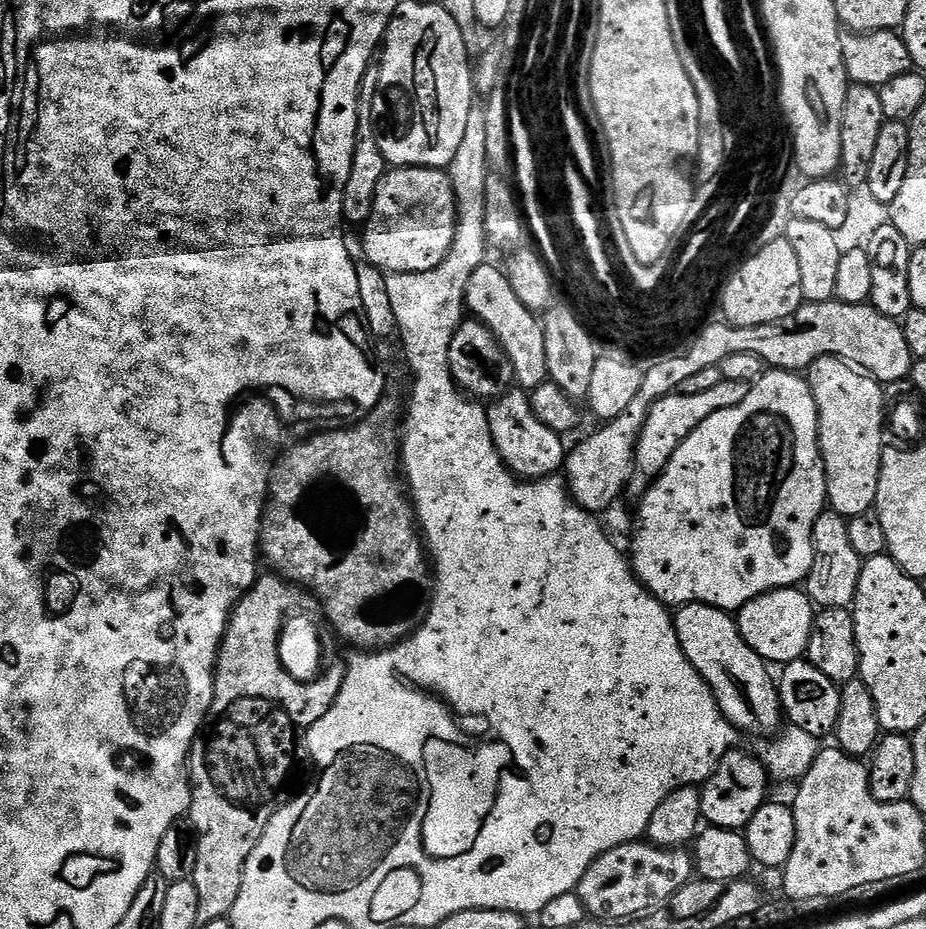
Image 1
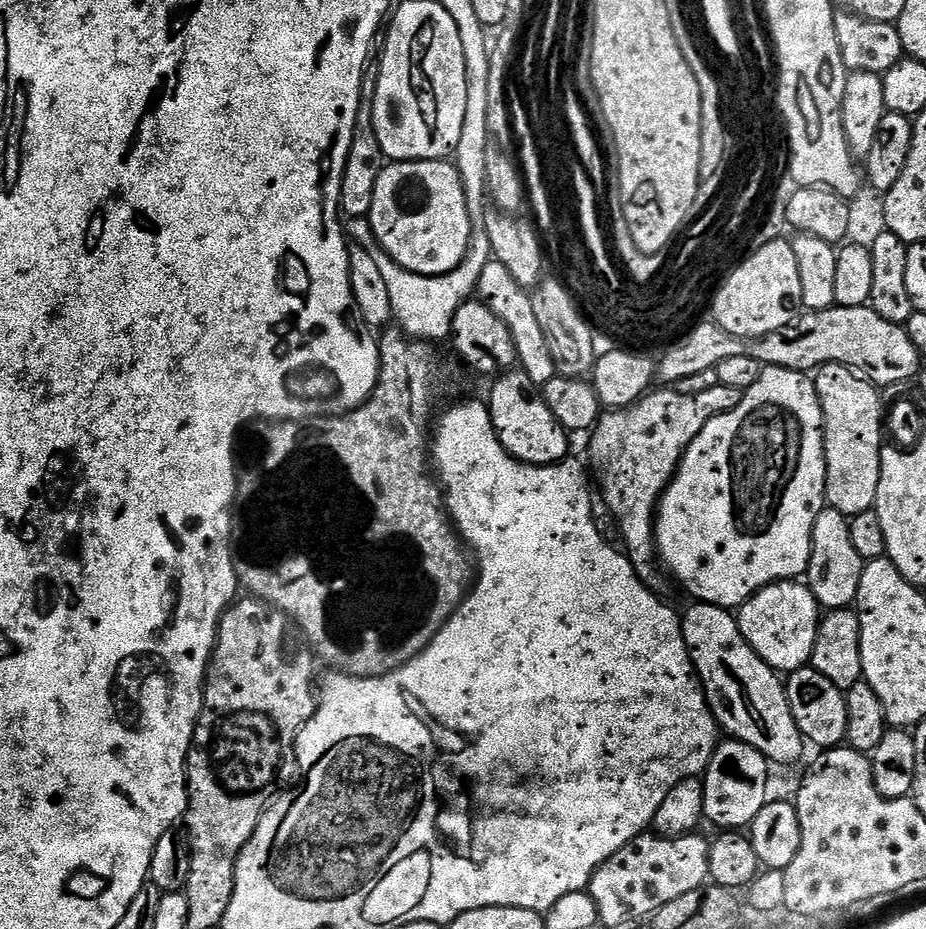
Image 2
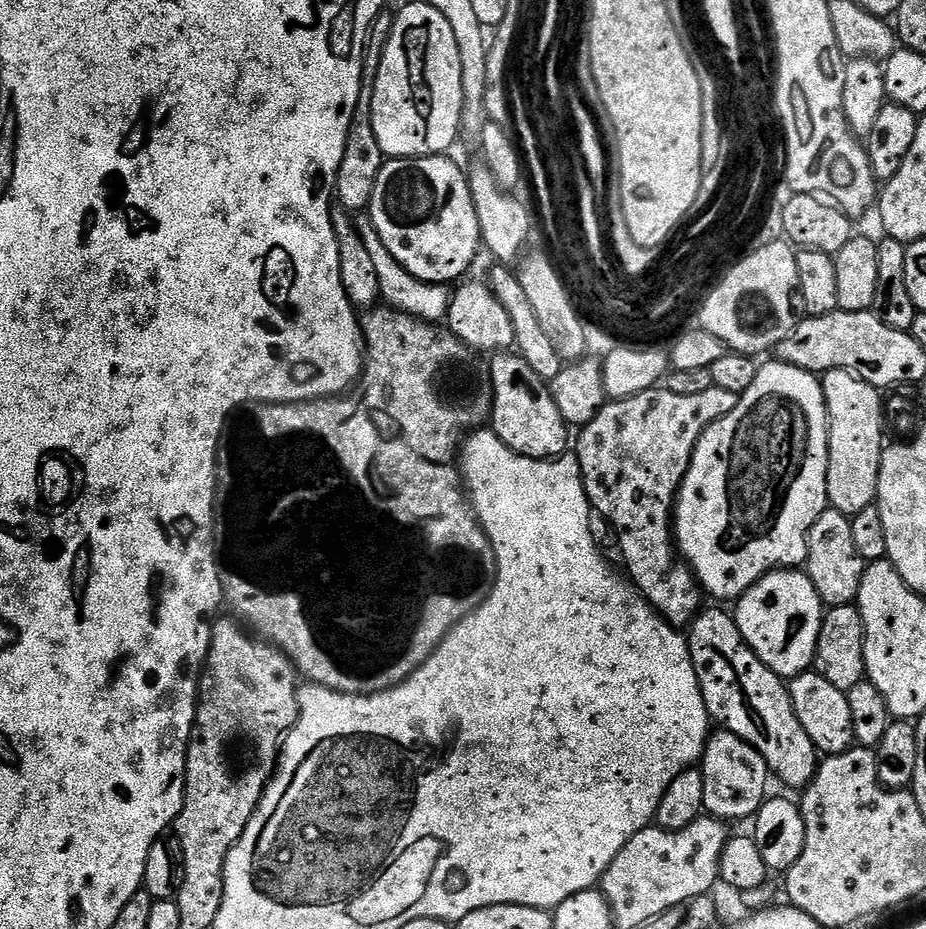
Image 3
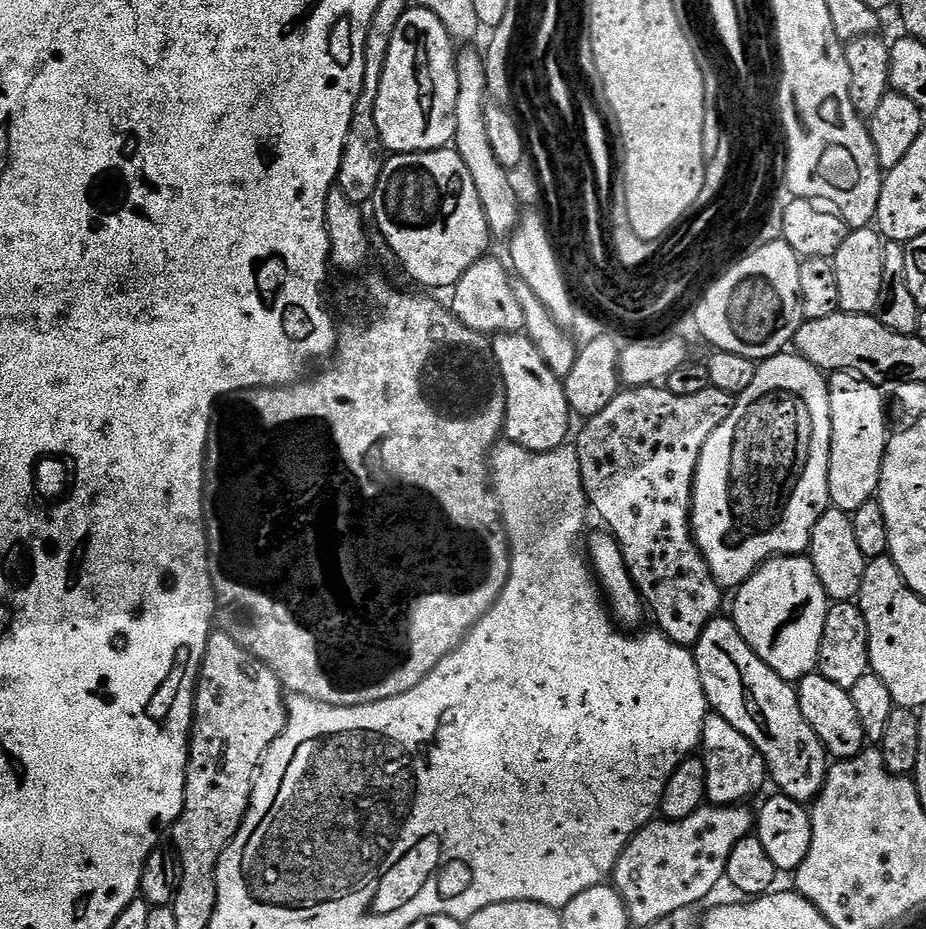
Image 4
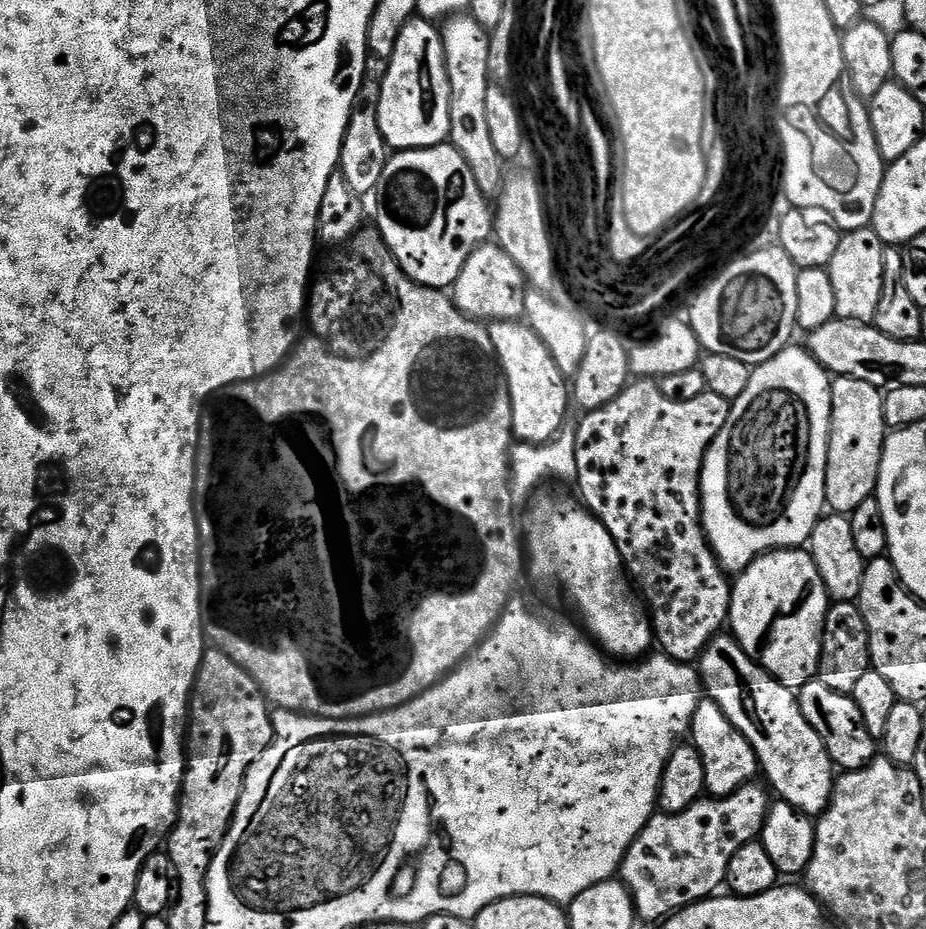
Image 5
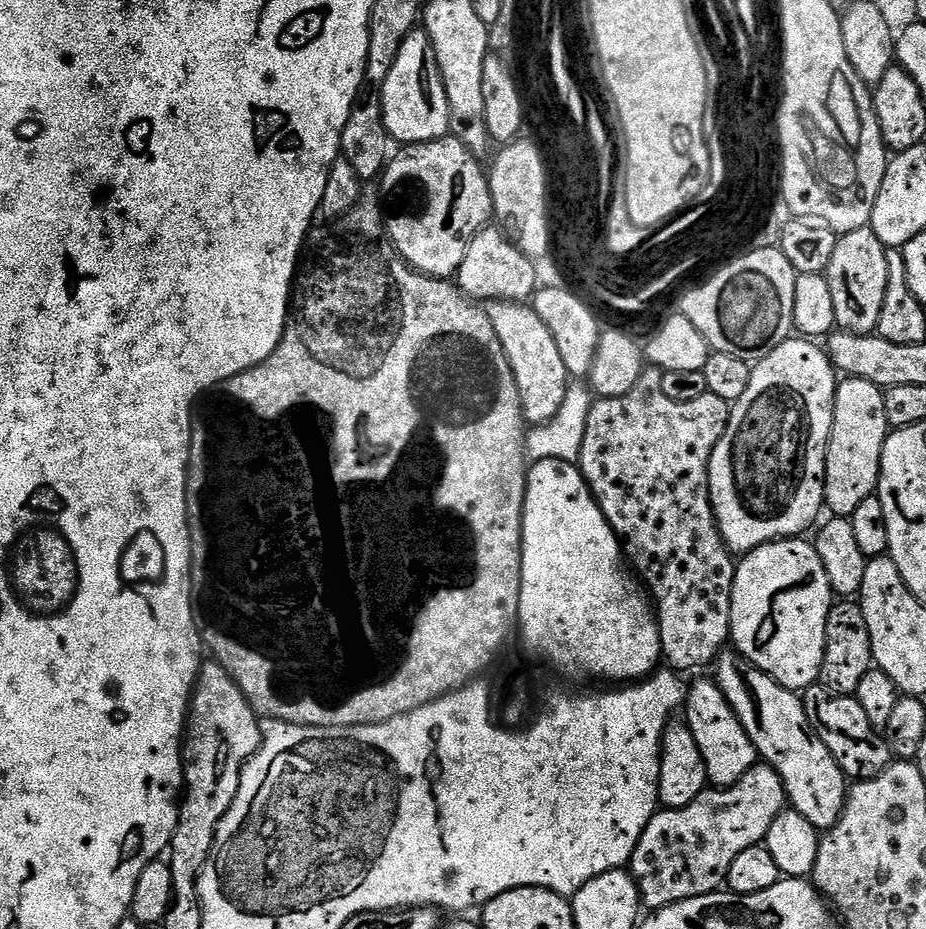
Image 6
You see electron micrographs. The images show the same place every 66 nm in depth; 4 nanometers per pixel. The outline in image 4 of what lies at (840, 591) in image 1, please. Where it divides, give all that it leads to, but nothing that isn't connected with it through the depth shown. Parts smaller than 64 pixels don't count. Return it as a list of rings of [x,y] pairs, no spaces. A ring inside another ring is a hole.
[[[828,507],[814,522],[814,530],[810,534],[810,542],[806,553],[818,574],[818,582],[822,582],[824,593],[829,601],[847,604],[855,601],[862,590],[862,578],[866,574],[868,559],[862,554],[854,535],[854,522],[851,515],[840,508]]]

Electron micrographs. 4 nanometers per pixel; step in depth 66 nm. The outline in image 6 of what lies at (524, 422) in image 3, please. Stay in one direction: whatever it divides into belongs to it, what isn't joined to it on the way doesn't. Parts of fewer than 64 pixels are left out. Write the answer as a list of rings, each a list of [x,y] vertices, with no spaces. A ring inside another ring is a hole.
[[[492,302],[487,305],[486,311],[503,359],[514,374],[525,421],[532,426],[549,424],[558,410],[562,410],[570,383],[566,362],[562,362],[562,354],[558,354],[554,334],[546,330],[546,322],[542,322],[527,303]]]

